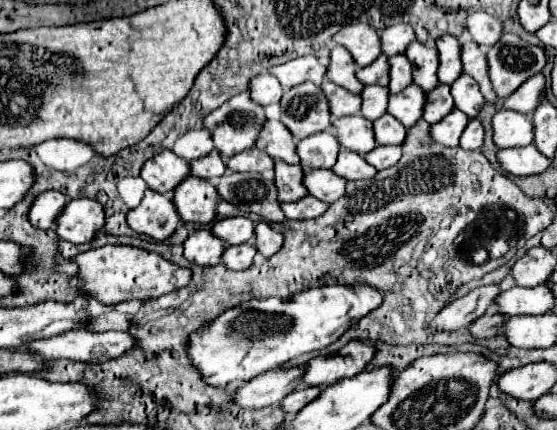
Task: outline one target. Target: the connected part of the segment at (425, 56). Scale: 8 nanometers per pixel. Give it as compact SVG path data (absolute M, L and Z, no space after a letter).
M413 42L405 50L405 56L413 64L413 82L423 92L433 90L433 86L439 84L439 80L437 80L437 66L439 66L437 50L435 48L427 48L421 42Z

